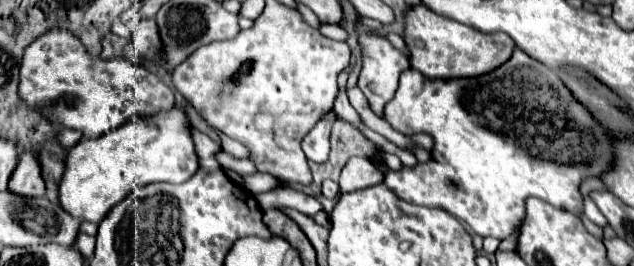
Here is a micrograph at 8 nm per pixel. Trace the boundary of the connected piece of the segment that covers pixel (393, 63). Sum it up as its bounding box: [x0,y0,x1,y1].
[358,19,410,117]

